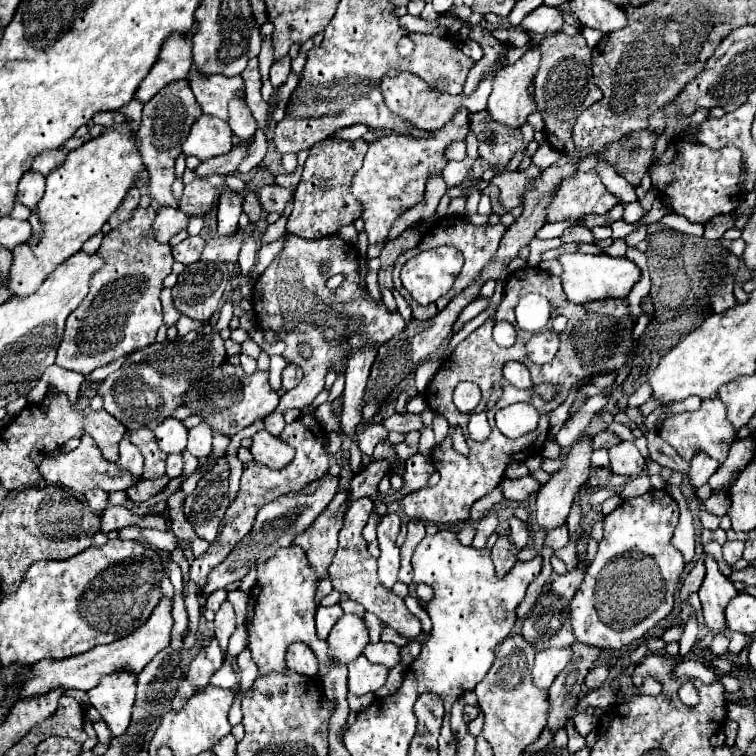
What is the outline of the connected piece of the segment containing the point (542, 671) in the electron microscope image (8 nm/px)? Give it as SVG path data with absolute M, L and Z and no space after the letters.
M548 648L536 654L536 664L532 668L532 680L540 690L548 690L554 678L560 674L560 670L566 668L566 664L572 658L570 648Z

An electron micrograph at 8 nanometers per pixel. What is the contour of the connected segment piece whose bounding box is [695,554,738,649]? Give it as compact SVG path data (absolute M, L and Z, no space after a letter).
M710 554L706 556L706 578L704 578L698 594L700 594L700 602L702 602L704 622L710 628L710 632L708 632L708 636L696 641L695 647L706 649L718 632L726 630L724 610L726 610L728 602L738 594L734 584L728 582L728 578L718 570L718 564Z

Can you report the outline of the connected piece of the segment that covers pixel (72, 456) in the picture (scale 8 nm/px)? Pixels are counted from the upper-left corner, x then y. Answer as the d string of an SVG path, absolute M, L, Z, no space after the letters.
M88 434L82 436L80 446L78 446L76 450L72 450L72 452L62 452L62 450L58 450L58 452L46 454L44 460L42 460L42 464L38 466L38 470L40 470L42 478L44 478L48 484L66 486L66 488L72 488L72 490L76 490L76 492L80 492L80 494L84 494L84 492L88 492L88 490L96 490L96 488L100 488L100 490L104 490L104 492L128 490L130 486L136 486L136 484L142 480L142 478L132 478L132 474L124 474L124 470L120 470L120 466L108 462L108 460L100 454L96 442L94 442Z

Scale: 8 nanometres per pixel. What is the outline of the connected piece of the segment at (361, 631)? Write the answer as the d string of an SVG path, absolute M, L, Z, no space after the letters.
M344 614L332 628L326 642L330 650L330 660L338 664L348 664L356 660L368 644L368 630L362 618L354 614Z

